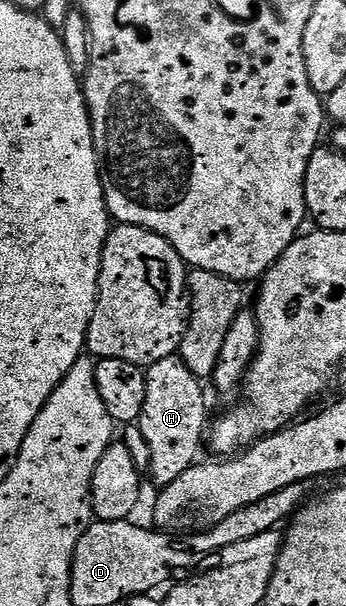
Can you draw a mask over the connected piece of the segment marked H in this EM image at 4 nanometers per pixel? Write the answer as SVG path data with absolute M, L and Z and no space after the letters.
M180 355L168 356L159 362L149 365L145 373L147 382L147 398L143 402L140 426L143 430L143 438L147 438L147 447L151 450L151 466L148 475L153 476L157 486L164 486L175 482L183 470L193 467L198 463L197 451L203 448L203 437L207 432L207 420L205 424L205 392L201 389L202 381L191 370L187 370Z

